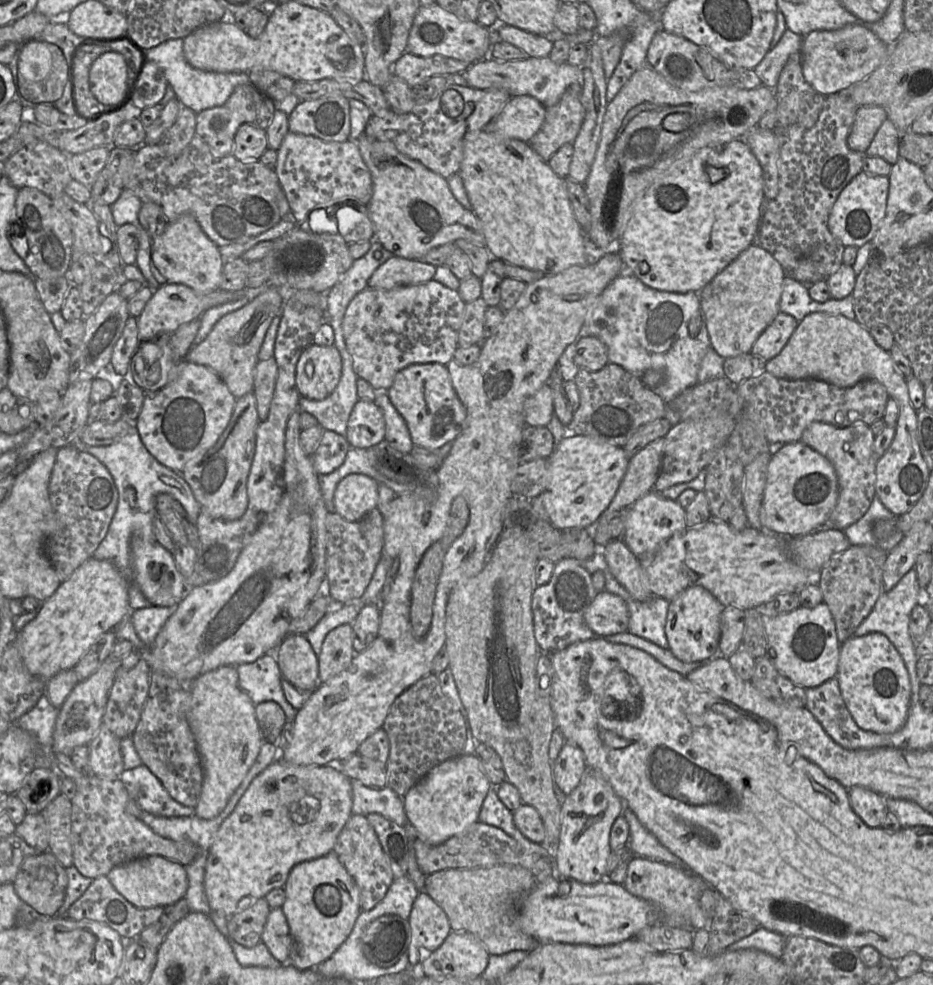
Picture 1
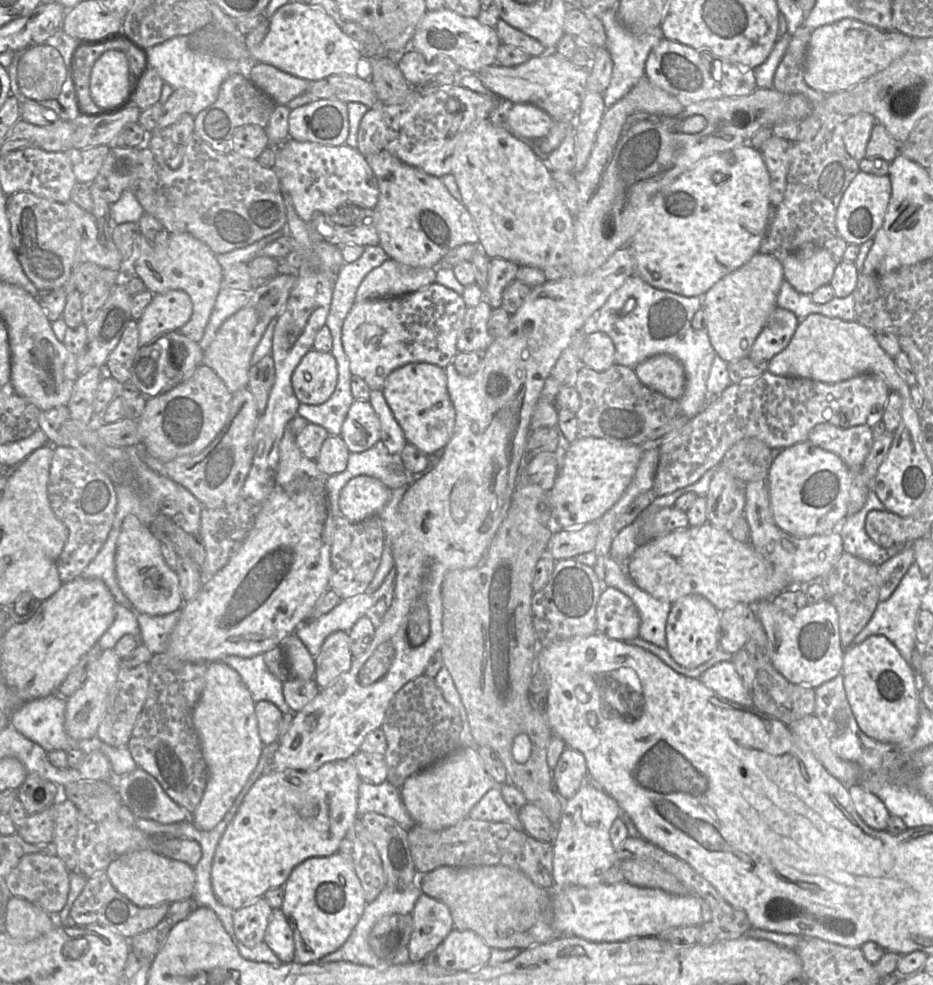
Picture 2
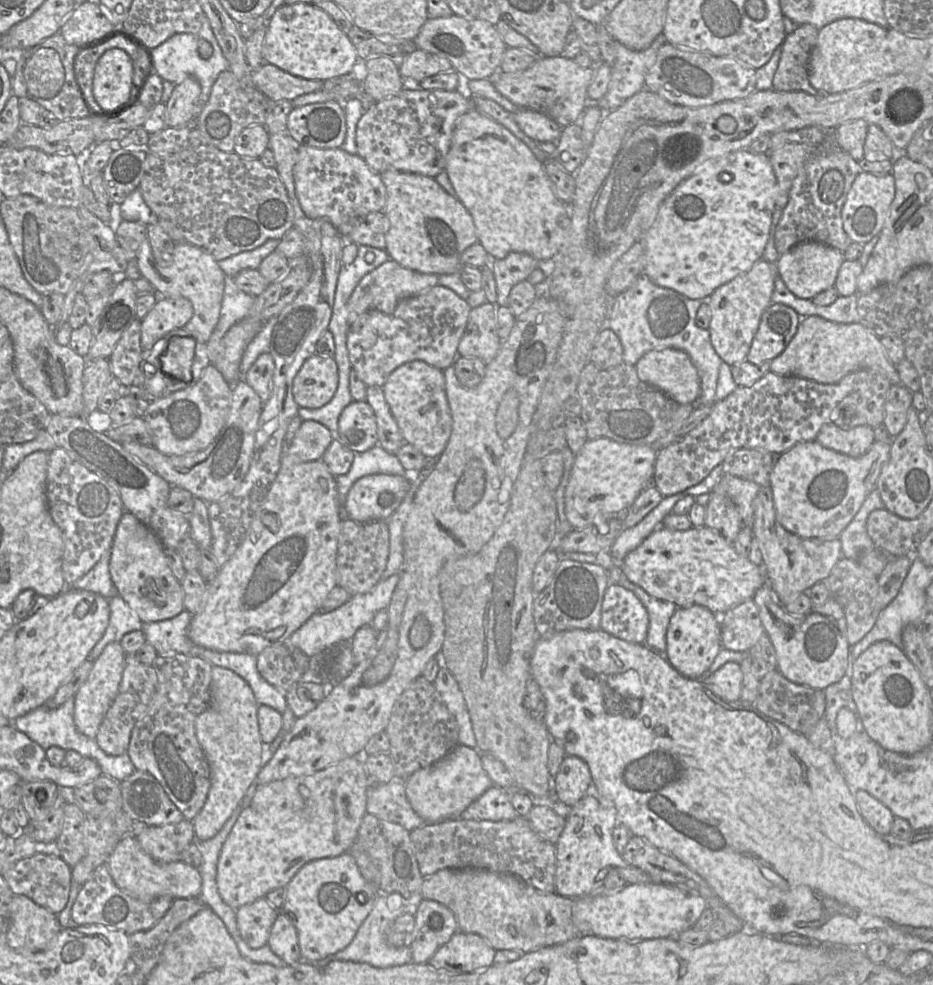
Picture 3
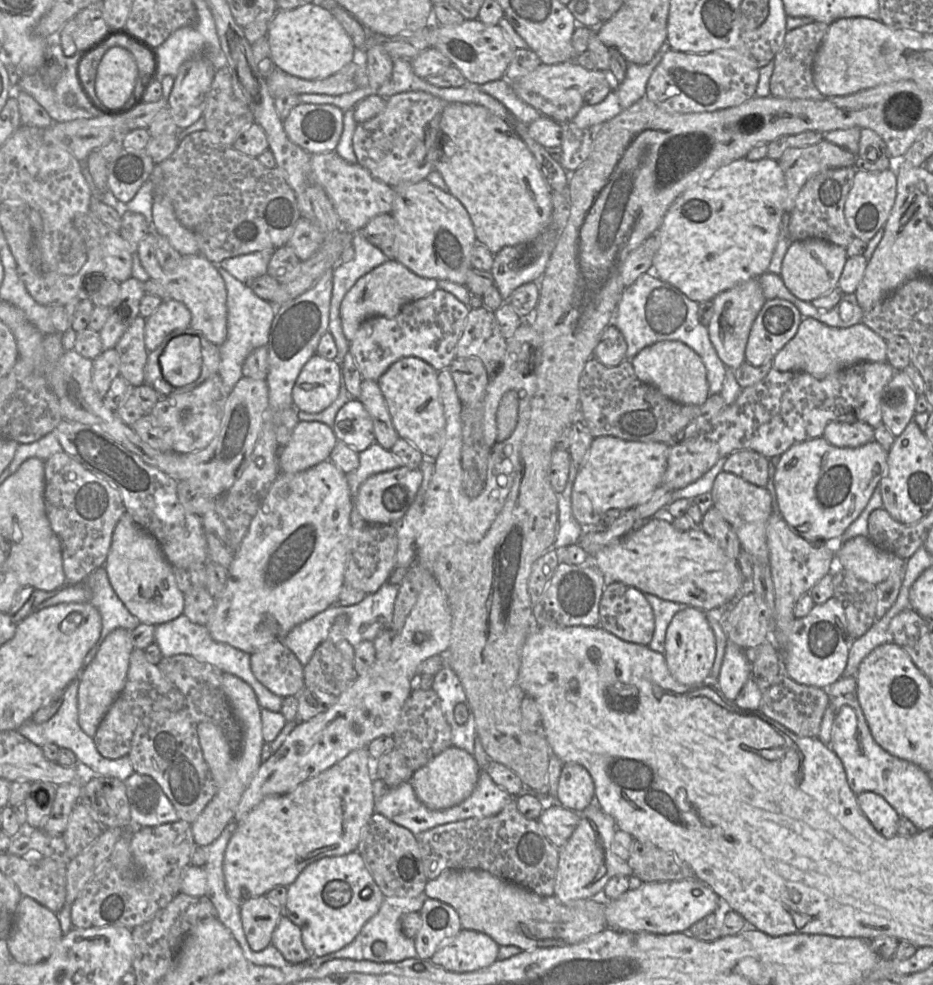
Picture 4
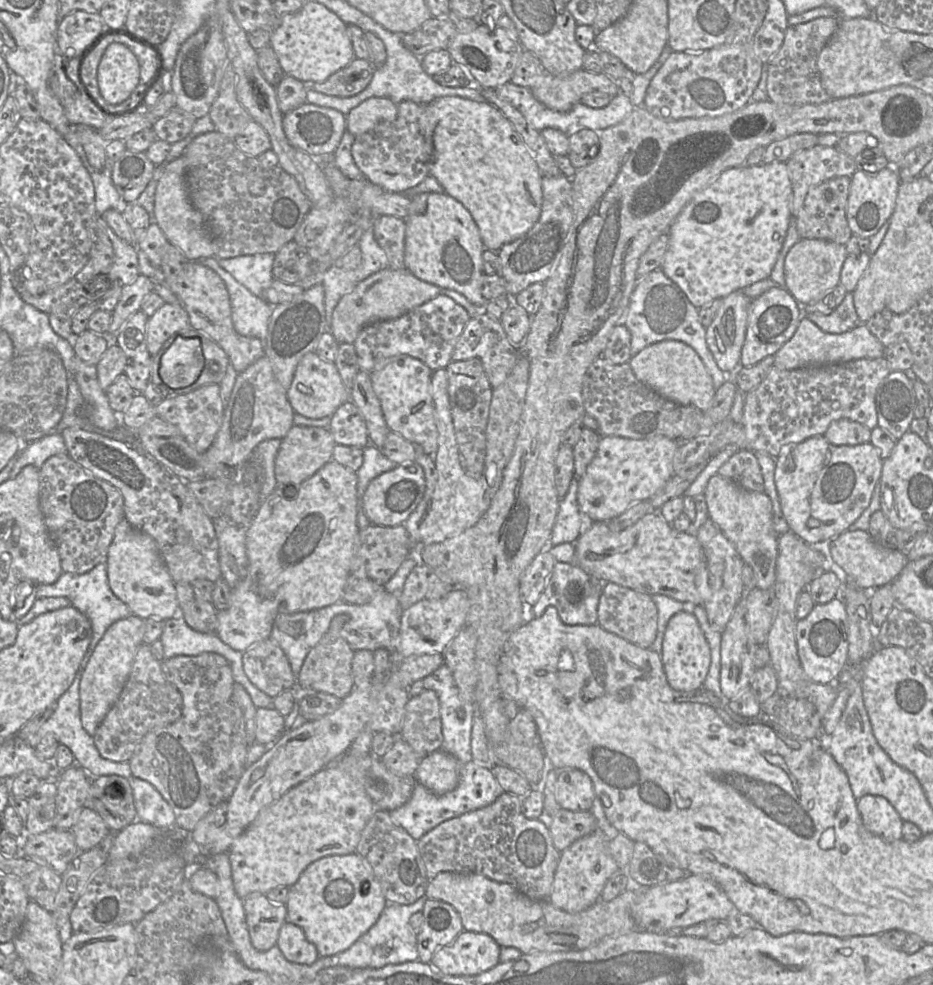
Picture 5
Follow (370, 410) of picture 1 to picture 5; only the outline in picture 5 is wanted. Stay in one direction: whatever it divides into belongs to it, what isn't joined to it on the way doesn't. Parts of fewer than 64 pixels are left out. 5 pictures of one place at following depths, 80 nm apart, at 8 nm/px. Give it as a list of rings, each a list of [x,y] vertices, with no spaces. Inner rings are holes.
[[[350,399],[331,416],[328,429],[336,444],[362,449],[370,444],[366,422]]]

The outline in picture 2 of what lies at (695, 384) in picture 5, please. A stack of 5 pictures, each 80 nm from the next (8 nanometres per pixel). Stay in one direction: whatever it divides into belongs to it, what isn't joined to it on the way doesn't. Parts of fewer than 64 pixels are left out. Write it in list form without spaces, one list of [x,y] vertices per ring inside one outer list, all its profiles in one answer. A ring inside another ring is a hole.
[[[667,354],[651,356],[635,368],[639,380],[647,387],[671,399],[679,399],[685,390],[686,376],[683,365]]]

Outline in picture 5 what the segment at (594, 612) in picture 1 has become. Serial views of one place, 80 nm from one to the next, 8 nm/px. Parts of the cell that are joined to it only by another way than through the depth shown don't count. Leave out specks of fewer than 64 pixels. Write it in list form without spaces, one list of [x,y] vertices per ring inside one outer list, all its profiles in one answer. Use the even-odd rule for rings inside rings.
[[[604,583],[598,604],[597,624],[631,643],[649,648],[657,634],[658,611],[649,594],[615,583]]]

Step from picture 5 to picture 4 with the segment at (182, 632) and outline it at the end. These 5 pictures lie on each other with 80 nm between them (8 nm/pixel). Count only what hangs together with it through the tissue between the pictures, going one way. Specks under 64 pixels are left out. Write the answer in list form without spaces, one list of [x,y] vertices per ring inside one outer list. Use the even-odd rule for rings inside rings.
[[[181,614],[171,621],[156,625],[154,642],[158,645],[163,657],[171,657],[177,654],[191,655],[199,661],[215,665],[222,672],[239,677],[252,687],[261,708],[271,711],[281,710],[283,698],[272,693],[254,676],[250,666],[251,654],[227,643],[215,641],[206,626],[191,622],[186,615]]]

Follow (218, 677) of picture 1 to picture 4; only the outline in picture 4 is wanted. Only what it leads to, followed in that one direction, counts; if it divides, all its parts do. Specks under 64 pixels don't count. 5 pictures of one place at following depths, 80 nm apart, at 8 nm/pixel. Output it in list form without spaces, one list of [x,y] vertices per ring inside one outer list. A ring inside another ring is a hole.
[[[230,673],[222,674],[221,684],[232,712],[242,729],[241,759],[237,759],[232,745],[223,731],[211,722],[201,722],[197,734],[204,760],[212,774],[215,795],[197,819],[191,824],[194,841],[198,847],[211,845],[233,818],[241,797],[261,765],[262,737],[261,707],[252,687]]]

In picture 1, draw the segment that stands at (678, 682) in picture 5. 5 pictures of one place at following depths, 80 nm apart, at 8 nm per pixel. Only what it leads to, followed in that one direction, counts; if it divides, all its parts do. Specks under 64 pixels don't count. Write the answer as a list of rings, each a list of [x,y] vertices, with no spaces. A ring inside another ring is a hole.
[[[701,586],[689,587],[670,601],[665,634],[669,650],[678,660],[693,663],[717,658],[724,608],[712,593]]]

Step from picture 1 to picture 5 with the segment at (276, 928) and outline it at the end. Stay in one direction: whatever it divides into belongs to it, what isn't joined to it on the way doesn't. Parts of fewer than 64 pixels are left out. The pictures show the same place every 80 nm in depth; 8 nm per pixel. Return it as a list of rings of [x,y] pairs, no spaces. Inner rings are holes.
[[[289,921],[281,926],[276,945],[293,963],[311,965],[319,958],[315,945],[307,940],[304,931]]]

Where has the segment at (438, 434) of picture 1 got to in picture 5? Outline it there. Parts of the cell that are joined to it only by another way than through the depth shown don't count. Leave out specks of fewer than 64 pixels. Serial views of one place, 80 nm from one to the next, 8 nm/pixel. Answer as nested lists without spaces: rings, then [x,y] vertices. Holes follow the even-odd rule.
[[[398,355],[388,358],[382,368],[369,373],[390,431],[399,434],[429,455],[435,455],[438,448],[438,430],[431,395],[432,372],[419,359],[409,355]]]

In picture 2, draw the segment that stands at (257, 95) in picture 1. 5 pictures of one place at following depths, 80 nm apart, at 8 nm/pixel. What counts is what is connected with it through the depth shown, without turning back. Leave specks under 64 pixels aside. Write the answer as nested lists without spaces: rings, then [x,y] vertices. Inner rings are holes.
[[[246,73],[232,74],[221,84],[216,101],[195,116],[194,132],[208,143],[213,150],[222,154],[229,154],[233,152],[233,136],[237,129],[245,125],[258,125],[266,128],[276,105],[283,104],[275,104],[268,95],[249,80]]]

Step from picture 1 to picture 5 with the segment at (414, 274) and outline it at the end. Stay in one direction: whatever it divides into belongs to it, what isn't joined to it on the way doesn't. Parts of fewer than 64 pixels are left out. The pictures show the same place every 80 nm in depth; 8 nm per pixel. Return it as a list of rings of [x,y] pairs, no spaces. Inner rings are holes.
[[[382,269],[341,297],[332,313],[329,332],[338,343],[353,344],[367,325],[382,320],[393,320],[422,305],[441,293],[441,288],[415,277],[409,270]]]

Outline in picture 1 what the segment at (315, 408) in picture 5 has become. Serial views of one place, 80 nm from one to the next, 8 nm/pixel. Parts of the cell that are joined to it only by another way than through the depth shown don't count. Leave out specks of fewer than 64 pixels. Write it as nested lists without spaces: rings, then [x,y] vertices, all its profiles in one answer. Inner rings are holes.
[[[310,344],[296,366],[296,387],[300,397],[320,401],[337,387],[342,374],[342,360],[337,348]]]

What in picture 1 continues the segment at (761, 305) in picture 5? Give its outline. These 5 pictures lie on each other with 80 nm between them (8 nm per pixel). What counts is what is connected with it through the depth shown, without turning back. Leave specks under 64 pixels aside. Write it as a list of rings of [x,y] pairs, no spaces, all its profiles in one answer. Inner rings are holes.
[[[779,312],[753,344],[750,353],[765,362],[772,359],[787,344],[798,323],[793,316]]]

